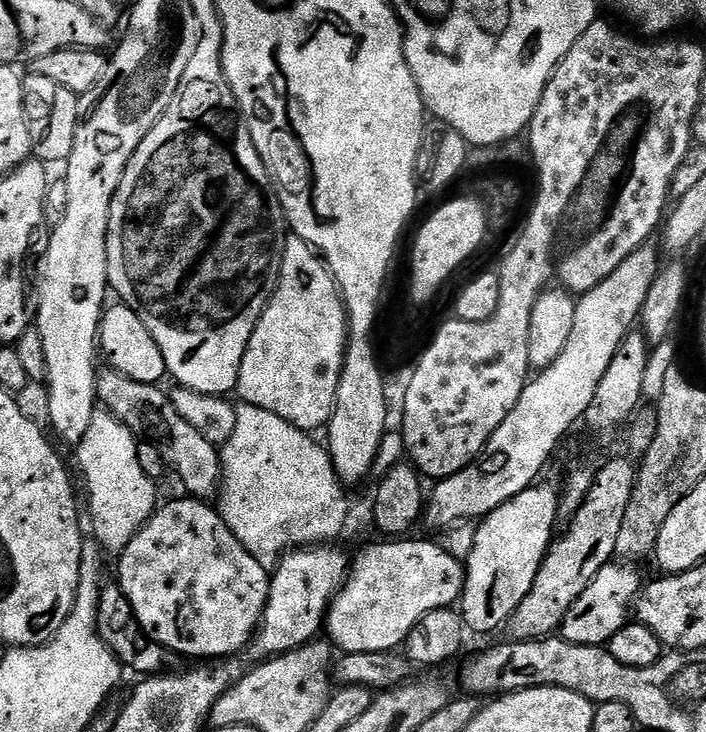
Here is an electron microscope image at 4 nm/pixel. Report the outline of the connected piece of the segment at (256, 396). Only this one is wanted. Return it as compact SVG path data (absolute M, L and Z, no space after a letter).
M289 235L289 240L282 244L282 255L278 260L278 279L274 284L274 291L268 297L268 304L264 312L260 315L260 320L256 324L254 334L248 343L248 349L244 352L244 357L240 363L240 373L236 379L235 391L240 392L240 400L246 404L253 404L262 410L270 410L270 414L278 414L286 422L290 422L296 428L313 430L312 428L323 429L332 416L332 406L336 401L336 387L340 381L340 369L344 367L344 358L346 355L346 313L344 310L344 301L340 295L340 289L336 287L335 280L332 279L332 273L328 271L323 260L300 236Z

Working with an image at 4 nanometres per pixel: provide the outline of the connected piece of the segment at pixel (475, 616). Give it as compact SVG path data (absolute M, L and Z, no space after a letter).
M545 482L537 483L522 494L483 517L472 553L466 559L462 593L462 620L476 632L488 632L505 623L520 599L530 590L540 563L554 539L552 526L558 520L558 492Z

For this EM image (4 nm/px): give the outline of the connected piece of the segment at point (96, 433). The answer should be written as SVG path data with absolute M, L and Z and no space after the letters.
M98 410L90 418L86 434L75 445L76 460L88 487L88 508L92 511L92 532L108 552L123 552L130 538L147 523L157 507L157 485L138 466L137 433L107 410Z

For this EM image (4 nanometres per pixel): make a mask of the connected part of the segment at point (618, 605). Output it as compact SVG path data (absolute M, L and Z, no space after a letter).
M632 562L604 564L602 570L598 570L594 574L594 578L586 586L586 590L582 590L582 594L578 594L574 606L570 606L570 610L566 610L564 620L558 629L559 635L565 640L582 646L607 645L609 638L623 624L629 623L630 613L636 603L636 595L640 593L642 587L640 572L636 567L637 565Z

